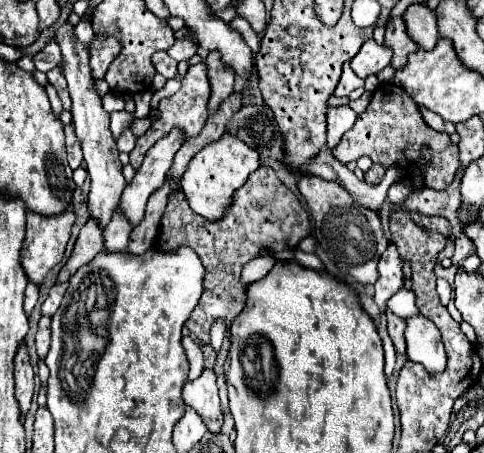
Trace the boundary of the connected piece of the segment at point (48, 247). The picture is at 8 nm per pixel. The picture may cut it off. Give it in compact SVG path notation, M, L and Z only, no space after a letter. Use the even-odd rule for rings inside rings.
M73 207L67 209L67 213L61 213L59 217L39 217L37 213L27 213L27 233L21 247L21 265L31 283L41 285L45 275L63 259L73 221L75 221Z

